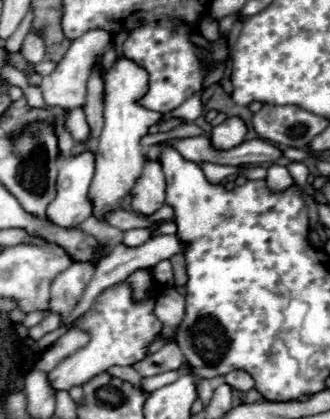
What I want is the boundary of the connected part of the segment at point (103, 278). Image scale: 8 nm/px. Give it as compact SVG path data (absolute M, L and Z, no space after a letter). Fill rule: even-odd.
M176 235L150 237L150 239L148 239L144 245L140 245L140 247L128 247L128 245L124 245L124 243L118 243L108 255L102 255L102 257L100 257L100 261L98 261L98 265L96 265L96 273L92 275L92 281L88 283L88 287L84 289L80 301L76 303L76 307L74 307L74 311L72 311L72 319L80 317L80 313L86 313L86 311L88 311L88 305L92 305L92 301L94 301L104 289L108 289L108 287L112 287L112 285L116 285L116 283L126 281L126 279L128 279L134 271L138 271L138 269L150 269L150 267L154 267L156 263L160 263L162 259L170 259L172 255L182 253L182 251L184 251L184 245L182 245L182 241L180 241Z

